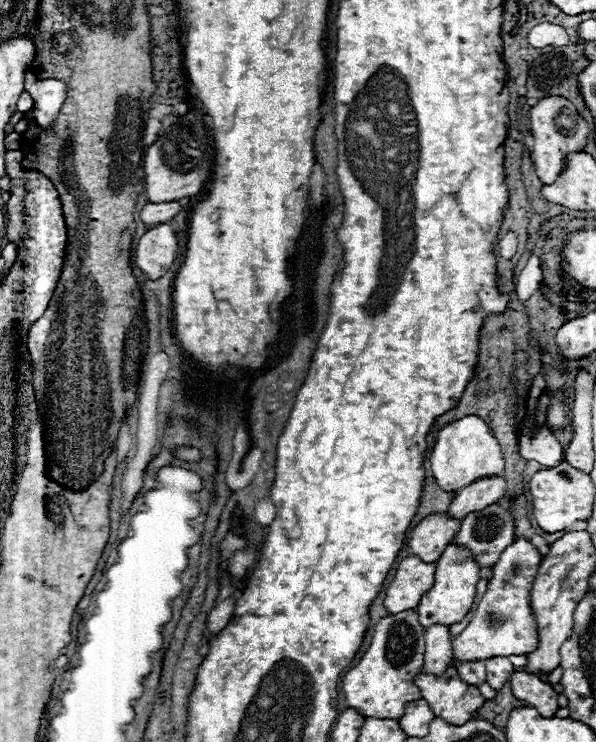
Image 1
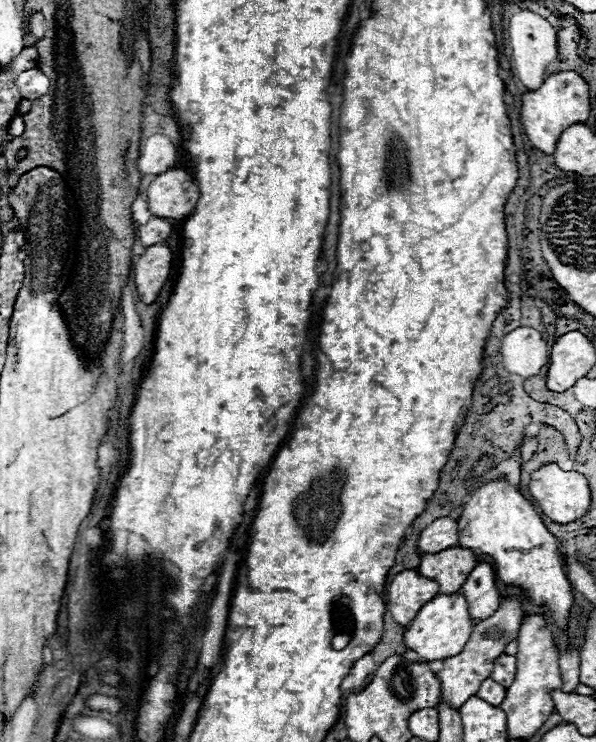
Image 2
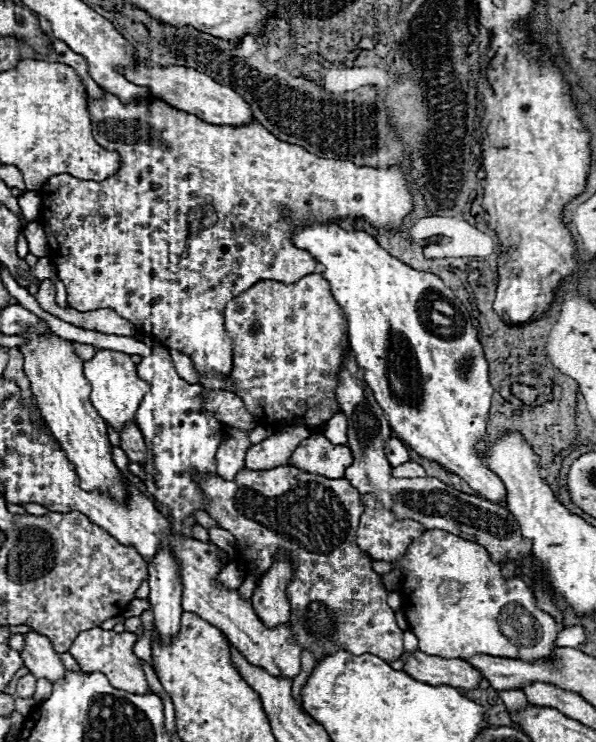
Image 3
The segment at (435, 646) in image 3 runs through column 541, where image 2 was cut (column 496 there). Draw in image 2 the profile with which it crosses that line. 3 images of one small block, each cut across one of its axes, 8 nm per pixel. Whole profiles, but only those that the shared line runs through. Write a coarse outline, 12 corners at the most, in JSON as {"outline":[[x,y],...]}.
{"outline":[[514,596],[474,624],[464,650],[438,672],[442,698],[460,708],[516,640]]}

